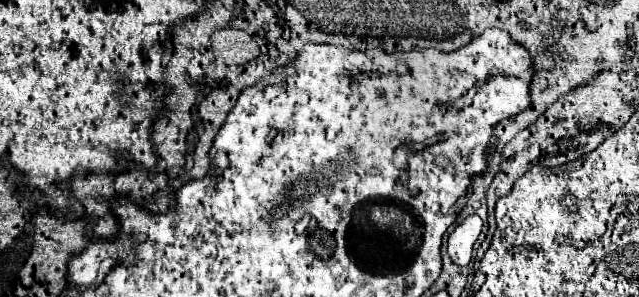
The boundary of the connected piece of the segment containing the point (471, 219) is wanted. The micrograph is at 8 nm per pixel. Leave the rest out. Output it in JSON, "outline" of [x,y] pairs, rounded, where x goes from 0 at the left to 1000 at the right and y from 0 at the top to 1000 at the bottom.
{"outline":[[[734,724],[712,764],[712,778],[703,791],[703,825],[700,845],[706,859],[706,879],[715,892],[734,892],[737,886],[737,845],[746,811],[756,744],[750,724]]]}

